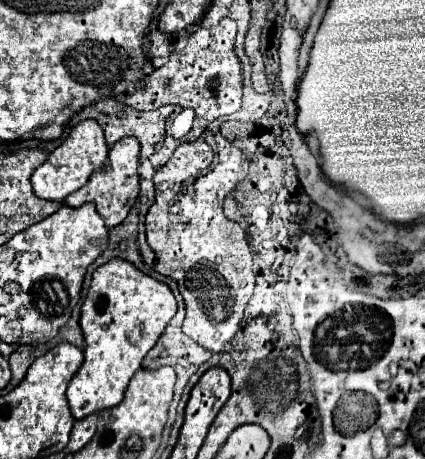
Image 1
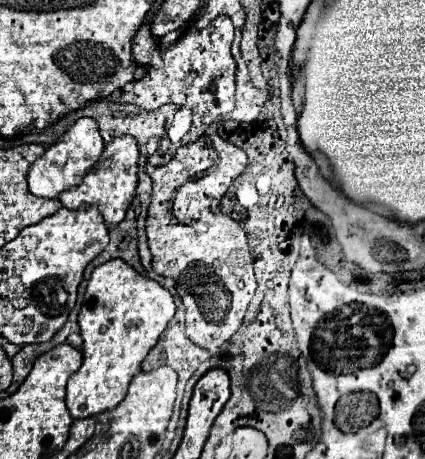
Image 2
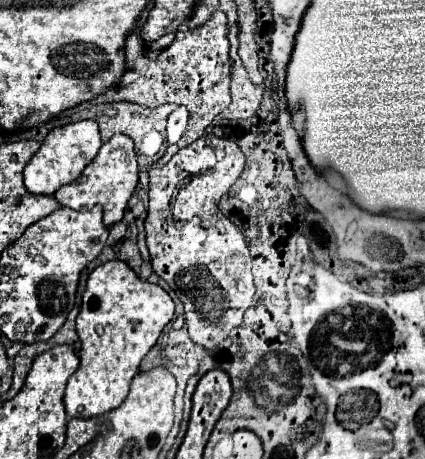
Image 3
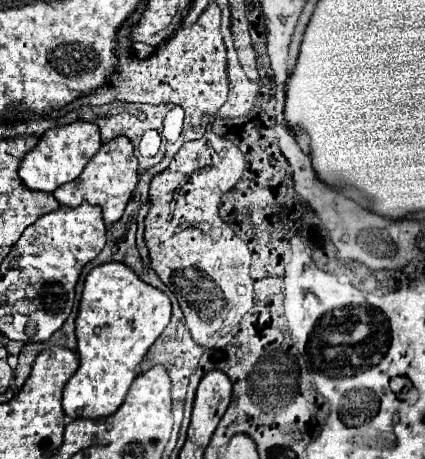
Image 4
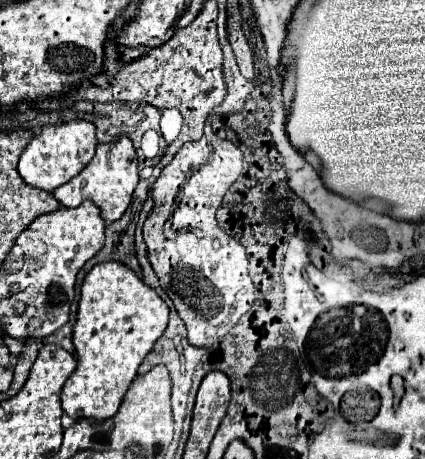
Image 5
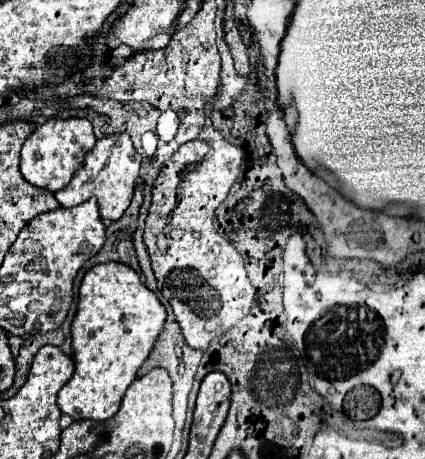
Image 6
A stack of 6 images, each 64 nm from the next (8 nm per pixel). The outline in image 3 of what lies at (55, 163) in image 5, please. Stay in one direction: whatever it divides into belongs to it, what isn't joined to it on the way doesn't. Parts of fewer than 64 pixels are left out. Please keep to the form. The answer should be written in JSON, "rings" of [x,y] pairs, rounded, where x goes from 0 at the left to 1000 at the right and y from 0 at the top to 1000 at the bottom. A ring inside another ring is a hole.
{"rings":[[[188,261],[127,279],[99,309],[94,327],[56,366],[56,405],[75,423],[127,423],[141,405],[174,397],[240,318],[231,270],[221,261]]]}

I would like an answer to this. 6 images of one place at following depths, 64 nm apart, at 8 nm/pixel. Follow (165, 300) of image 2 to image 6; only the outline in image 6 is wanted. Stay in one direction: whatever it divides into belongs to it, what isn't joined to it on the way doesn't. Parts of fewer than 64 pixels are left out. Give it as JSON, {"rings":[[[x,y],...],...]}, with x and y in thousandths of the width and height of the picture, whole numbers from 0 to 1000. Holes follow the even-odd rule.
{"rings":[[[249,571],[249,575],[231,575],[221,584],[212,584],[193,614],[188,614],[188,636],[184,636],[184,675],[179,675],[179,688],[174,688],[174,702],[169,702],[169,763],[174,763],[174,793],[179,793],[179,806],[174,806],[174,819],[160,828],[160,837],[136,854],[136,889],[146,902],[160,902],[169,915],[221,915],[221,919],[240,919],[240,915],[254,915],[264,911],[278,889],[282,889],[282,876],[287,876],[287,863],[296,854],[296,845],[311,837],[311,828],[320,824],[320,810],[325,802],[339,793],[339,784],[348,780],[372,728],[381,723],[381,710],[386,710],[386,697],[391,697],[391,675],[386,667],[376,662],[376,654],[367,649],[367,641],[358,632],[348,632],[334,614],[329,614],[329,601],[301,584],[296,575],[264,575],[264,571]]]}

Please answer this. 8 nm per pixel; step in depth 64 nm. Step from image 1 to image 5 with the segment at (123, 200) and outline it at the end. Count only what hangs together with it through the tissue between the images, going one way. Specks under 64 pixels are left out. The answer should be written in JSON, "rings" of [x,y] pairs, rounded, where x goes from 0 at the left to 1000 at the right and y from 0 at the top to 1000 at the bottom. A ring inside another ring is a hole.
{"rings":[[[278,296],[264,309],[231,314],[226,336],[207,353],[207,362],[179,388],[169,388],[151,405],[132,410],[122,423],[155,453],[174,453],[174,449],[193,444],[198,436],[216,436],[240,458],[240,475],[249,484],[268,484],[301,453],[320,401],[325,401],[325,340],[320,340],[320,327],[315,327],[301,296]]]}

